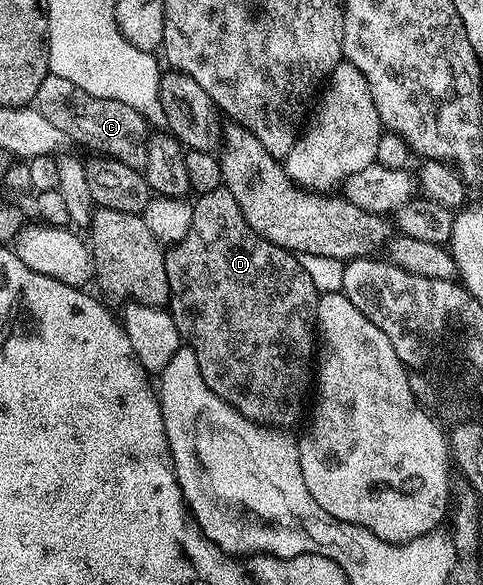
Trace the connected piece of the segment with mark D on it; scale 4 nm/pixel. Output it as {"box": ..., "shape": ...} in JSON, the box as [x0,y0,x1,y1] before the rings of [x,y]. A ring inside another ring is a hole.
{"box":[165,187,319,427],"shape":[[[222,187],[215,191],[207,191],[200,194],[196,200],[192,202],[193,218],[187,235],[178,245],[172,246],[165,255],[167,283],[169,284],[167,308],[171,319],[175,319],[175,327],[182,342],[195,355],[195,359],[199,363],[199,375],[203,375],[203,383],[207,383],[207,387],[212,393],[226,401],[232,409],[242,413],[247,420],[258,427],[293,425],[300,419],[301,412],[305,409],[305,400],[308,397],[310,400],[311,386],[315,381],[315,338],[318,336],[317,299],[319,288],[317,289],[316,283],[313,282],[312,275],[297,262],[300,260],[290,250],[272,245],[267,238],[261,237],[253,230],[247,223],[247,219],[243,219],[243,211],[239,211],[239,203],[235,203],[235,195],[231,195],[229,189]]]}

